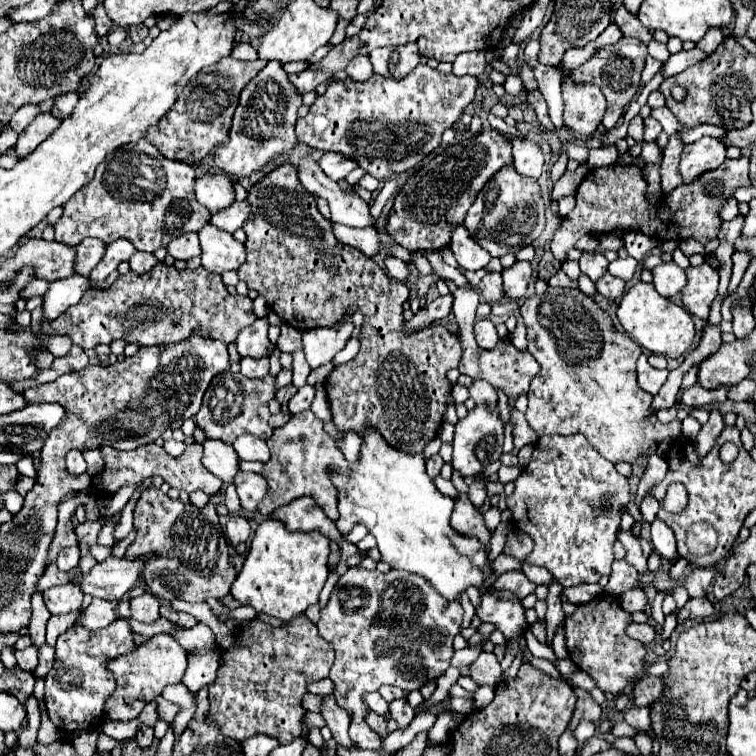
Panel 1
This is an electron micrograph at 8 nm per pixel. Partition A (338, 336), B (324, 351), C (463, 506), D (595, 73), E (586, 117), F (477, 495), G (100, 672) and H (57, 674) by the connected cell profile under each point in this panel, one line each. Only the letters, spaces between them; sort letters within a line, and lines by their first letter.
A B
C
D
E
F
G H

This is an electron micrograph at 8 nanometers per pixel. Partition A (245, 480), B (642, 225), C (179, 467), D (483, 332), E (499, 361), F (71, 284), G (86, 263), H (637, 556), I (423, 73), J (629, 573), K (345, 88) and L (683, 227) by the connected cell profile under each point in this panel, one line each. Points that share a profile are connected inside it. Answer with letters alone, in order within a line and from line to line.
A
B L
C
D
E
F
G
H
I K
J

